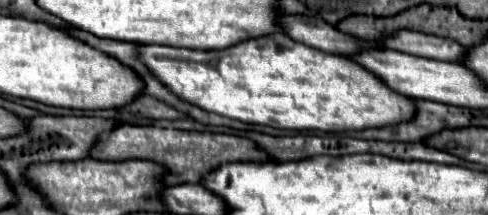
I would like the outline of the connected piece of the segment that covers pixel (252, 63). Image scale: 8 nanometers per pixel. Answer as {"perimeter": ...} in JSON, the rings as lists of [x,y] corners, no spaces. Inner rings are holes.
{"perimeter":[[[273,34],[239,42],[227,50],[141,46],[141,60],[179,98],[227,118],[283,130],[347,132],[413,120],[413,98],[393,92],[361,64]]]}

